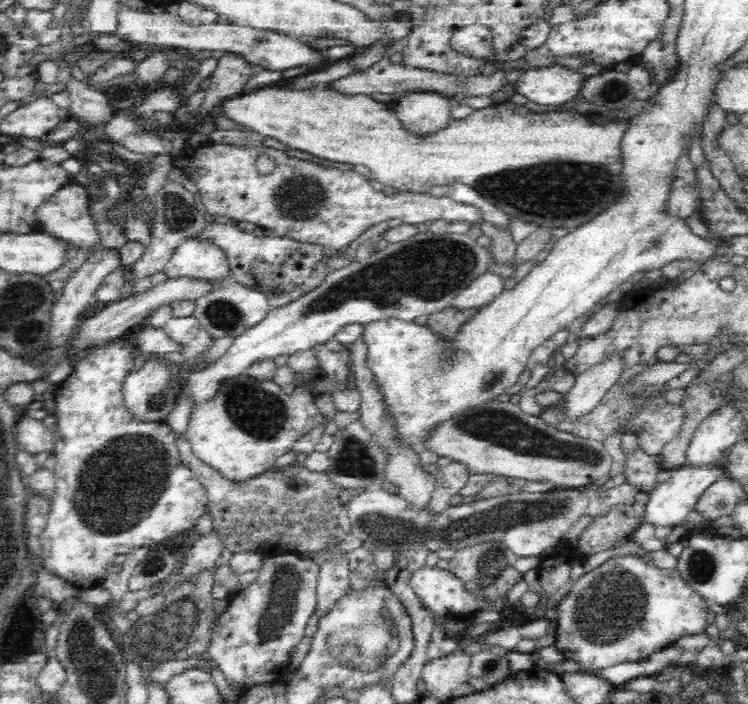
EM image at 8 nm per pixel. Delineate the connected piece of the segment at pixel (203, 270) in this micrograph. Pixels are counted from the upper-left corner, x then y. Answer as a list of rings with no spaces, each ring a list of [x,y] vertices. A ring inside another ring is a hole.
[[[194,236],[181,240],[165,264],[168,276],[222,276],[229,270],[225,250],[210,238]]]

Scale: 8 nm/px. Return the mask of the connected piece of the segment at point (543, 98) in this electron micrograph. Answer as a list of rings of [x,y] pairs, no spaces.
[[[556,62],[542,69],[522,71],[513,86],[516,93],[534,104],[562,105],[577,94],[585,77]]]

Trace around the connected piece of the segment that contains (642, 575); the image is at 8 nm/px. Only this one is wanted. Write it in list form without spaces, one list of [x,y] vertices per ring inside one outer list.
[[[618,552],[614,556],[608,556],[604,562],[599,562],[596,568],[592,568],[590,572],[585,572],[570,588],[570,592],[567,593],[560,600],[557,605],[557,619],[556,619],[556,635],[557,641],[554,647],[566,656],[566,659],[575,660],[579,664],[579,668],[584,671],[599,671],[608,668],[609,666],[616,666],[616,664],[622,664],[623,662],[635,663],[642,658],[652,656],[663,650],[665,647],[676,643],[676,640],[682,638],[682,636],[692,636],[692,634],[698,634],[705,632],[706,625],[709,622],[710,612],[707,608],[709,600],[705,599],[699,592],[696,592],[684,577],[681,576],[680,571],[676,569],[666,570],[660,568],[650,556],[635,556],[634,554],[628,554],[628,552]]]

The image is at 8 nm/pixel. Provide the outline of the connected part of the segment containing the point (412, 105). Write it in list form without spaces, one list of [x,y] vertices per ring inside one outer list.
[[[436,93],[405,94],[395,107],[400,128],[416,141],[438,136],[453,119],[448,98]]]

